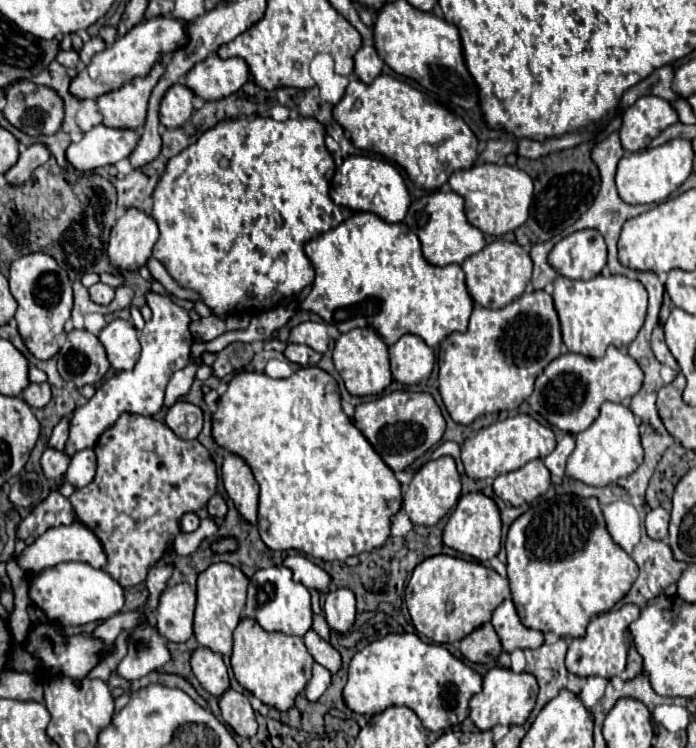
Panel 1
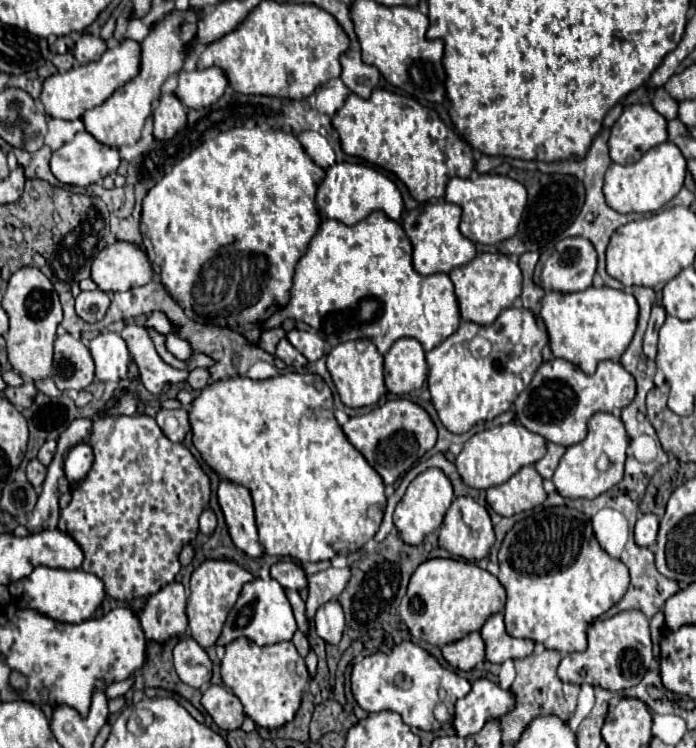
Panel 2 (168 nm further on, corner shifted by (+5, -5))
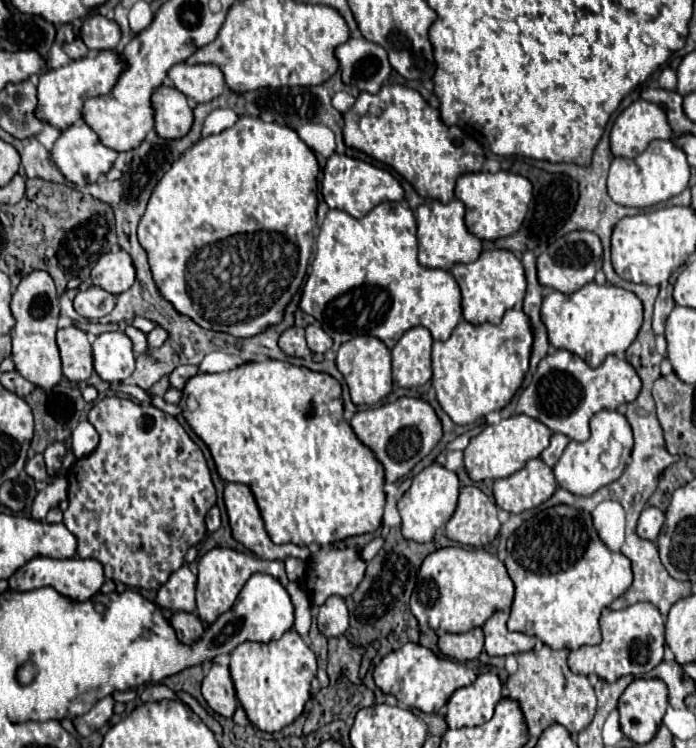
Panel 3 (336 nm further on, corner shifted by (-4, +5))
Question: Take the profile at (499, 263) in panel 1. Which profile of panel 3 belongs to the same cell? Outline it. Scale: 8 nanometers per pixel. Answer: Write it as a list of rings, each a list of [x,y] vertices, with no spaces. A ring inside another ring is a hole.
[[[505,249],[483,251],[481,257],[473,263],[457,263],[449,271],[461,289],[461,309],[463,319],[471,325],[493,323],[497,325],[503,319],[503,313],[525,297],[525,273],[521,261]]]

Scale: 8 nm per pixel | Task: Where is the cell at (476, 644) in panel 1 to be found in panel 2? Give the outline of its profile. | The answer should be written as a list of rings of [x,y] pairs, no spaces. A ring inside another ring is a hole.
[[[476,631],[456,643],[444,645],[442,655],[452,667],[456,667],[460,671],[470,671],[478,663],[486,661],[486,645],[484,645],[484,639],[480,637],[480,633]]]

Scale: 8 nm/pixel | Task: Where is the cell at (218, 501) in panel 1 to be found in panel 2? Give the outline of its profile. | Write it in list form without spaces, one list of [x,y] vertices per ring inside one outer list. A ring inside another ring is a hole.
[[[205,510],[199,518],[199,531],[205,535],[211,535],[216,527],[216,517],[213,512]]]

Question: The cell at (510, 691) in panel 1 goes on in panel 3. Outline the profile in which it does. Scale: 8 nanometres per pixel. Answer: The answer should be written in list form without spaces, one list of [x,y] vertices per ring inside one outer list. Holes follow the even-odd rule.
[[[481,673],[475,683],[457,689],[449,697],[445,721],[451,729],[481,725],[493,717],[493,709],[501,697],[499,677]]]

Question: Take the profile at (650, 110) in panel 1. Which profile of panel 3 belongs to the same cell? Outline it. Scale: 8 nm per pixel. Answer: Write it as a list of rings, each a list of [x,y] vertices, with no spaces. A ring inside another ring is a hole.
[[[649,101],[631,103],[611,127],[613,157],[637,157],[655,139],[671,139],[673,131],[663,109]]]

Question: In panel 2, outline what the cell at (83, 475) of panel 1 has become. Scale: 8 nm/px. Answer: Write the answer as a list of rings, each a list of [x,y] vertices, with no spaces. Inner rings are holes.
[[[86,443],[76,445],[76,447],[68,453],[66,465],[64,465],[64,473],[66,473],[68,483],[70,483],[70,485],[80,483],[80,481],[88,475],[90,467],[92,467],[92,449],[90,449],[90,445],[86,445]]]

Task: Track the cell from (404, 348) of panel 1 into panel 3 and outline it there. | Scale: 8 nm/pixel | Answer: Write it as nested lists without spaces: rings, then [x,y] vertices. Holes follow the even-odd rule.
[[[425,327],[409,329],[397,345],[391,349],[393,355],[393,383],[399,387],[421,387],[431,379],[431,333]]]

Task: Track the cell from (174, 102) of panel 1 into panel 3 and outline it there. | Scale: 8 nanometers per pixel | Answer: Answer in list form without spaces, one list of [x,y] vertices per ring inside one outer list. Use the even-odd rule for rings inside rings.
[[[157,87],[151,95],[155,131],[163,139],[181,139],[189,133],[193,123],[193,111],[187,105],[187,97],[175,87]]]

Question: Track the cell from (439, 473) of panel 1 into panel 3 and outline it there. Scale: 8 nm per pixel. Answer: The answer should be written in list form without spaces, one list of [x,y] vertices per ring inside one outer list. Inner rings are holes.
[[[429,465],[419,475],[413,477],[411,487],[403,493],[403,501],[399,499],[399,515],[403,515],[403,537],[407,541],[429,543],[435,537],[435,531],[443,527],[457,507],[459,497],[459,479],[453,471],[443,465]]]

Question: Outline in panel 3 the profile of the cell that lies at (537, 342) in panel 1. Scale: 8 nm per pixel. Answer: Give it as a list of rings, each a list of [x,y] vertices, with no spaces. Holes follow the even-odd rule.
[[[509,309],[499,325],[491,325],[491,323],[471,325],[467,321],[461,321],[447,341],[433,343],[431,385],[437,393],[437,401],[439,401],[441,409],[457,425],[469,425],[469,423],[483,419],[491,411],[501,411],[513,399],[513,395],[517,393],[517,389],[523,383],[523,377],[529,369],[531,345],[533,345],[533,331],[531,331],[527,315],[521,309]]]

